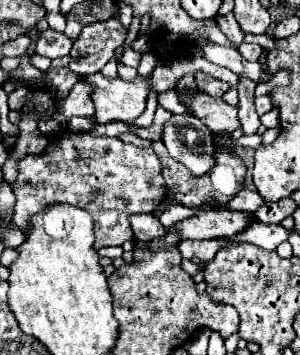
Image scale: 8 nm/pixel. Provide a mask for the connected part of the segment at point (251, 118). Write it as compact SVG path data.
M247 77L239 79L239 119L241 119L241 131L243 135L255 135L261 121L259 121L259 115L255 111L255 105L253 105L253 89L255 89L255 83Z

